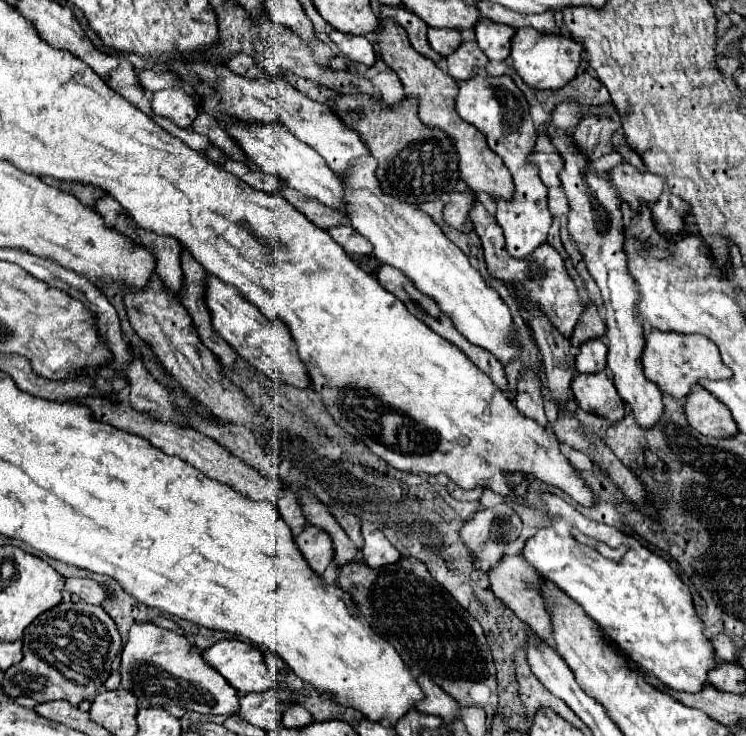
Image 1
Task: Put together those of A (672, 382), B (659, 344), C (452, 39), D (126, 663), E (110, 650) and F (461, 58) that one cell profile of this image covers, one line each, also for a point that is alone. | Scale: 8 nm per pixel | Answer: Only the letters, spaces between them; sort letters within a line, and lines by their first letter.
A B
C
D
E
F

